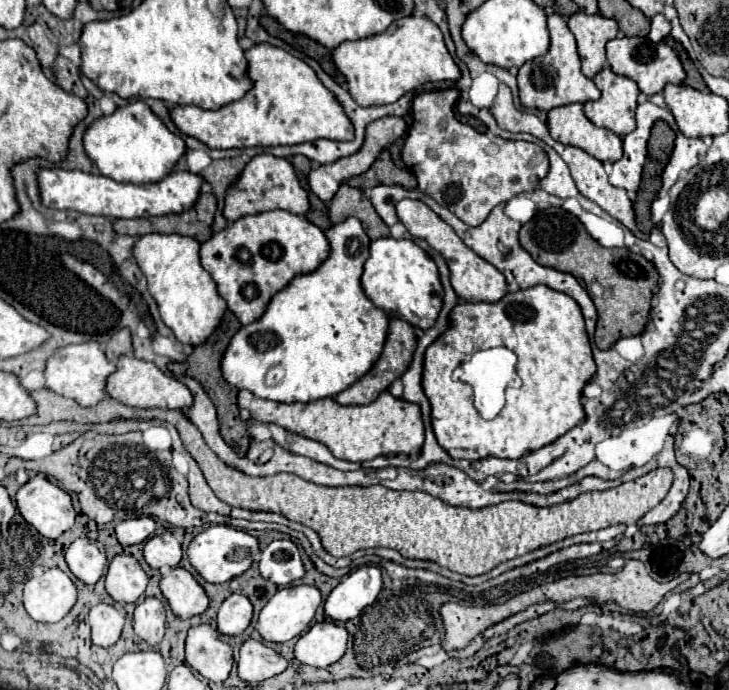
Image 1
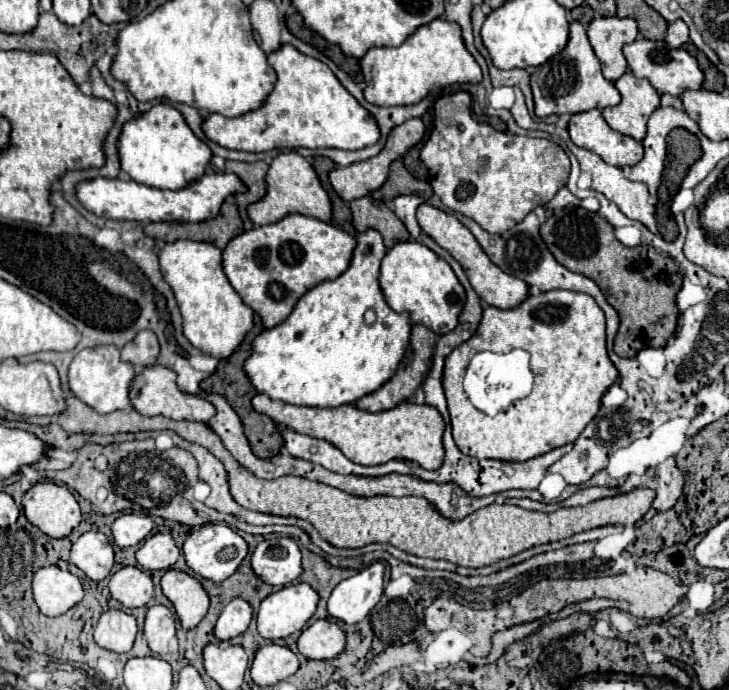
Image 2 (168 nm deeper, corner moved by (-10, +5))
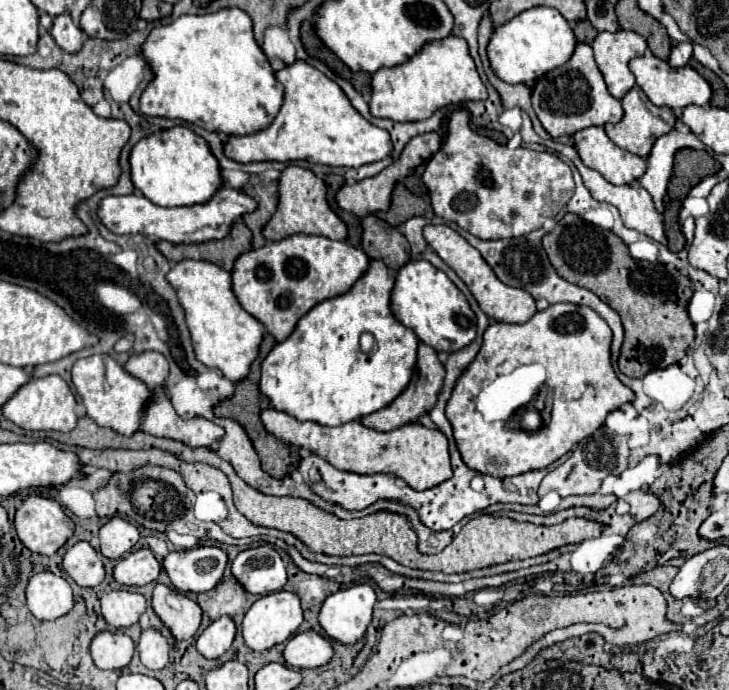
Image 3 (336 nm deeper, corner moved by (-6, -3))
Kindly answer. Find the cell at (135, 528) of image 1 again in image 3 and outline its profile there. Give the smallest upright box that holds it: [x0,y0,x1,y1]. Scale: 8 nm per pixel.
[99,517,139,559]

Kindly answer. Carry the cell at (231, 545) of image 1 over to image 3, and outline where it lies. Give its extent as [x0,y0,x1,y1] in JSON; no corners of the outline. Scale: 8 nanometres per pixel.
[161,545,227,593]

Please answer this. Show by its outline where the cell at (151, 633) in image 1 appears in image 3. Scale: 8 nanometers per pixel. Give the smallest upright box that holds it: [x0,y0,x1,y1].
[137,629,169,669]

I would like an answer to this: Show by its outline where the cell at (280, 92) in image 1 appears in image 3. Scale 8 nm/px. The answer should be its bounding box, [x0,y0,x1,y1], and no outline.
[225,61,391,167]

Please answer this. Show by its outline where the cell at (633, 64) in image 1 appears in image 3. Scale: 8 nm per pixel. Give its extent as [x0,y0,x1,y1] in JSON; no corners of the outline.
[629,51,713,109]

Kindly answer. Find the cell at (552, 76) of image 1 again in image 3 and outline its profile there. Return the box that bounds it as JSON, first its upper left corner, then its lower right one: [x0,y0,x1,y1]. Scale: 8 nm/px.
[531,43,623,139]

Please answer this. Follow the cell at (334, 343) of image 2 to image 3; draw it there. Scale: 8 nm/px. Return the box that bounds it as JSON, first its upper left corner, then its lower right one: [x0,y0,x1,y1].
[259,261,419,427]

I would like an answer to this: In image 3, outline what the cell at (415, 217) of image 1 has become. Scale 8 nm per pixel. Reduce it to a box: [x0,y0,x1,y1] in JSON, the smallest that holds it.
[423,225,537,323]

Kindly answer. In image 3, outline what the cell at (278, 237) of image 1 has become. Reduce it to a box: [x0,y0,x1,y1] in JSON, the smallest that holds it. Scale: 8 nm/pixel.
[233,235,369,341]

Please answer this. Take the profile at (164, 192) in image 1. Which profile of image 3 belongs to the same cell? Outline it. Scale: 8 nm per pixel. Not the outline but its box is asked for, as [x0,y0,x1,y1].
[99,187,255,243]

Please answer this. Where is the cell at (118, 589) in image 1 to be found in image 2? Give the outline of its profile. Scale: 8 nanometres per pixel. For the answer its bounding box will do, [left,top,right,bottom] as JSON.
[109,565,153,609]

